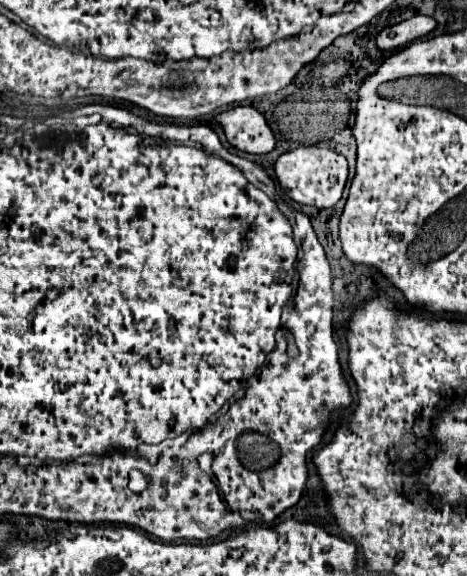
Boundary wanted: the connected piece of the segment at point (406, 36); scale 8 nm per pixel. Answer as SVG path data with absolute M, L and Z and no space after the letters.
M414 16L410 20L404 20L400 24L384 28L376 36L376 46L380 50L398 50L398 48L402 48L402 46L430 34L434 28L436 28L434 18L430 18L430 16Z

